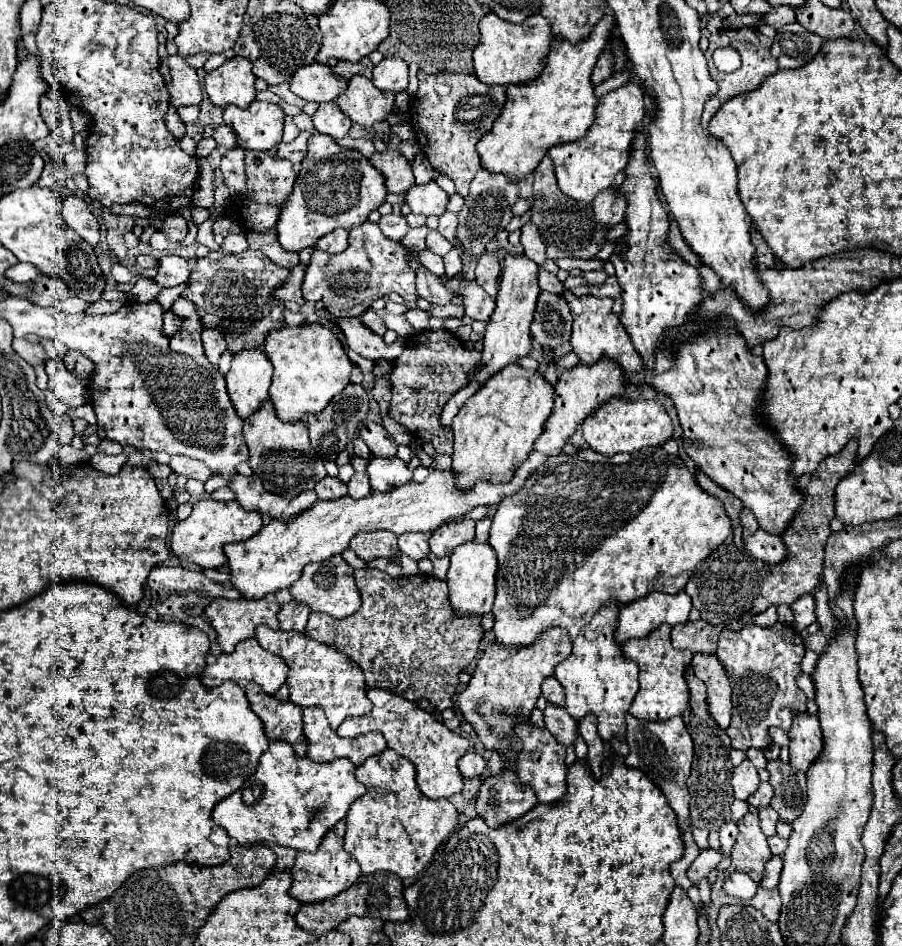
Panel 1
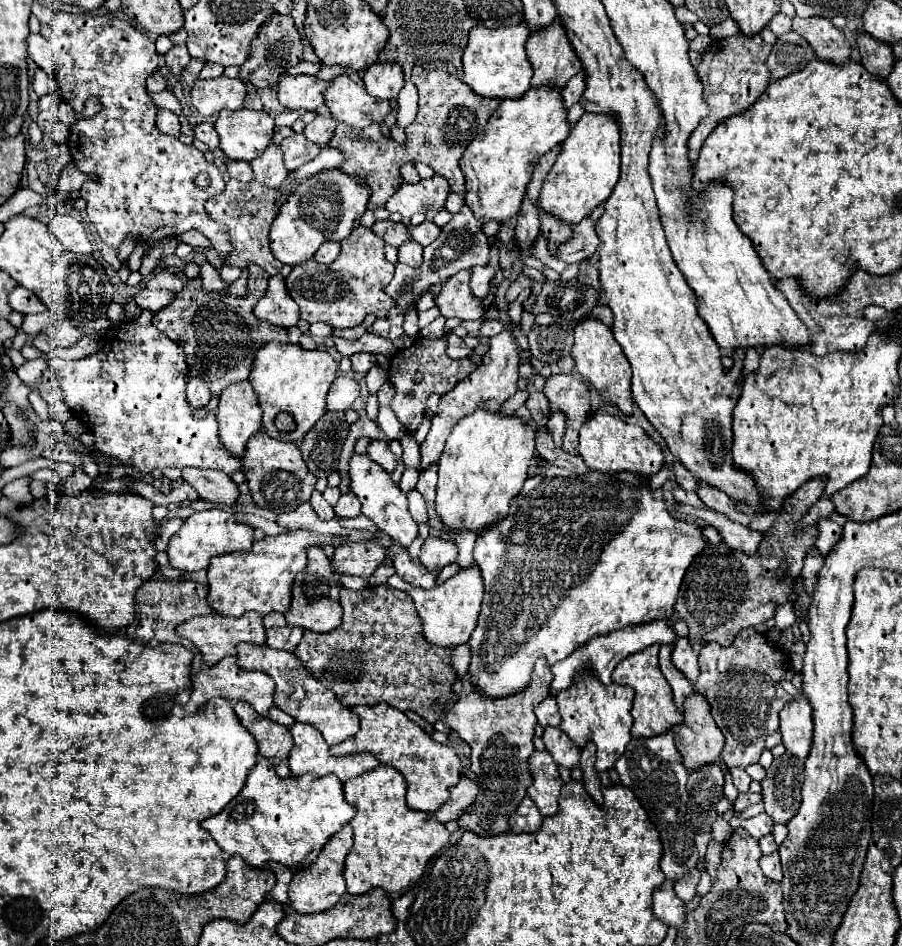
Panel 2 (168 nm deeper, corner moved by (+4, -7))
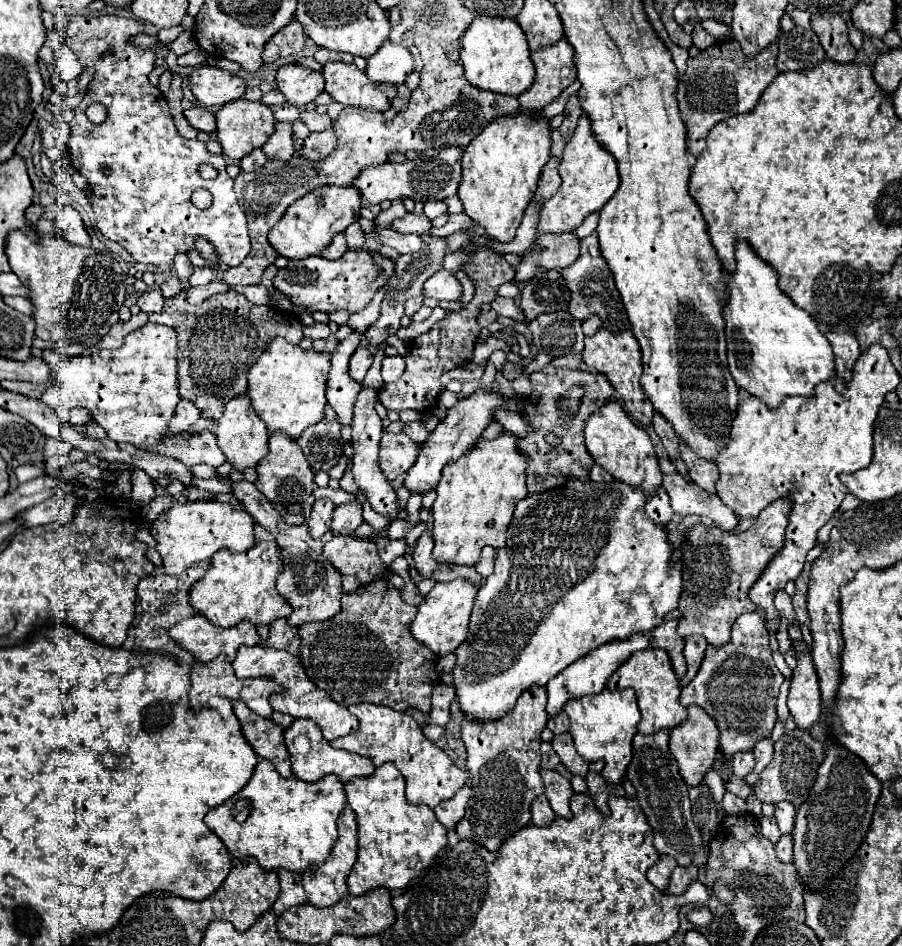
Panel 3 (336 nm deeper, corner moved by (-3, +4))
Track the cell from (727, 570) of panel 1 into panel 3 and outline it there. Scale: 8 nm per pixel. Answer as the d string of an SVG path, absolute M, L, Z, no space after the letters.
M782 496L764 508L756 524L746 532L728 534L716 526L706 528L704 524L696 524L686 532L690 548L674 552L674 560L682 558L684 590L678 604L678 610L682 612L678 634L682 638L702 634L712 646L724 646L730 640L736 618L744 612L756 610L756 606L748 600L748 590L762 576L770 560L780 552L790 510L792 498Z

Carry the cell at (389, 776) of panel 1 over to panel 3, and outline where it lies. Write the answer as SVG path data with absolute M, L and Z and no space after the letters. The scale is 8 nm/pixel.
M382 764L376 768L372 776L348 780L344 790L348 798L348 806L356 812L358 822L358 858L356 864L348 876L348 890L356 896L372 890L372 888L388 888L398 890L404 888L410 880L414 880L428 864L434 860L434 856L448 844L448 828L440 824L434 816L434 810L428 810L428 806L412 806L404 798L404 776L400 776L400 770L394 764Z

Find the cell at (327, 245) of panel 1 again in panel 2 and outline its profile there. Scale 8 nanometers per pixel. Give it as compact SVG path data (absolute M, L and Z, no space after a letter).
M327 241L327 243L323 243L323 247L315 253L315 261L317 263L325 263L325 265L329 265L329 263L333 263L335 259L337 259L337 255L339 255L339 243L337 241Z

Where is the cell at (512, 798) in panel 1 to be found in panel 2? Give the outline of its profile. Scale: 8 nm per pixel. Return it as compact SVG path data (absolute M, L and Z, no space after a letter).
M525 797L521 801L521 807L517 807L517 811L513 813L513 819L511 819L511 829L515 833L533 833L541 827L543 823L543 817L539 813L539 809L535 807L535 803Z

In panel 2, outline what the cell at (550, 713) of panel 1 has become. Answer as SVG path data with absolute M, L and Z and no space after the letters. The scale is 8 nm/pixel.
M545 727L543 743L559 767L567 767L567 769L579 767L581 749L577 749L577 745L573 745L559 727L549 727L549 729Z

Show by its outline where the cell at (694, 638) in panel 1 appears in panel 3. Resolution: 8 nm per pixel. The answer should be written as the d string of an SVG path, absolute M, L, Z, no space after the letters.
M690 636L686 638L686 646L684 646L684 656L686 656L686 664L688 664L688 672L686 676L680 680L682 686L686 686L698 672L702 660L704 660L704 650L706 650L708 642L704 640L704 636Z

